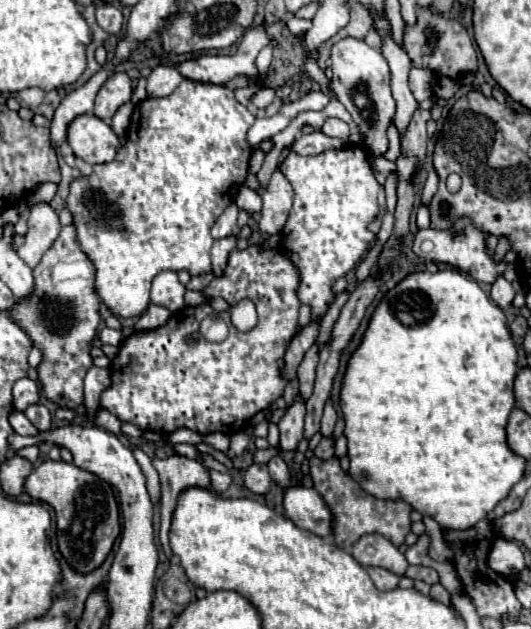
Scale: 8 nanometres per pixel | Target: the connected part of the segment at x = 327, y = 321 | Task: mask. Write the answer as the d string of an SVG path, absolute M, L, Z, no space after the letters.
M347 290L337 295L334 302L330 305L326 315L322 318L321 329L316 341L320 347L320 350L322 350L325 347L326 343L329 341L333 325L339 317L341 309L347 302L349 296L350 293Z

